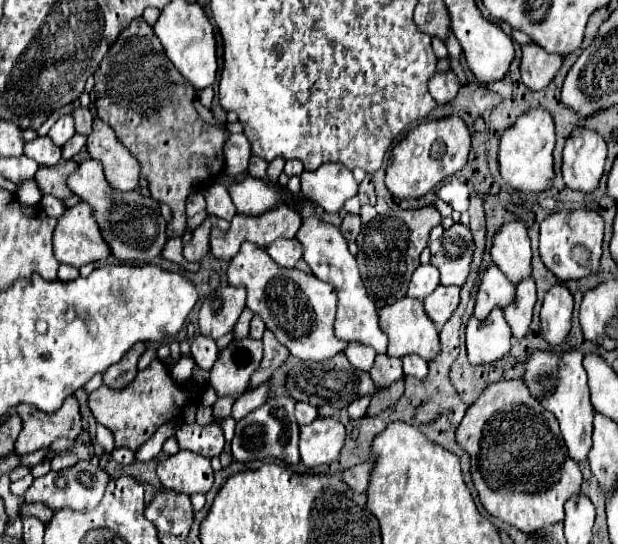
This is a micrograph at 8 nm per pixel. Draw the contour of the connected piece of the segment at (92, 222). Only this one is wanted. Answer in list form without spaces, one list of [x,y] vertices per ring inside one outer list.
[[[79,202],[63,214],[53,234],[53,250],[61,264],[75,268],[111,256],[111,248],[103,240],[93,208],[87,202]]]

